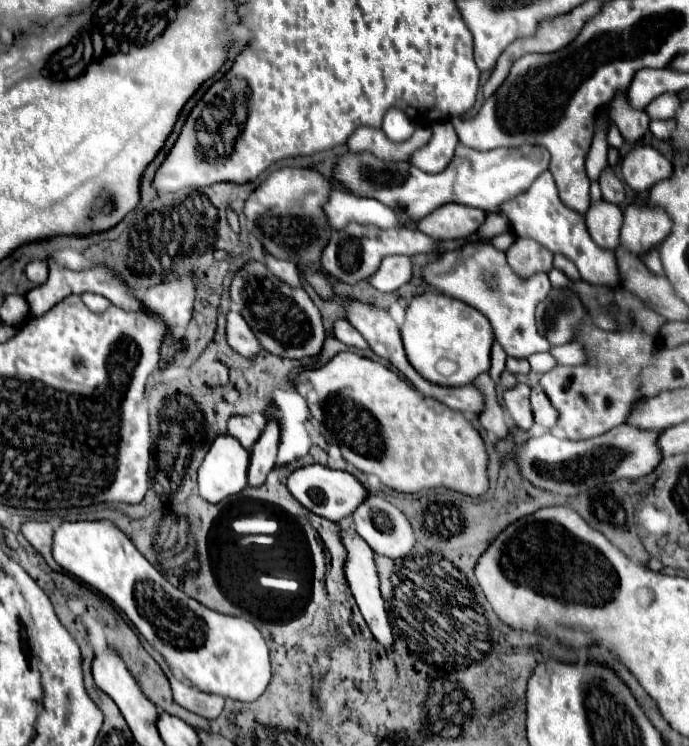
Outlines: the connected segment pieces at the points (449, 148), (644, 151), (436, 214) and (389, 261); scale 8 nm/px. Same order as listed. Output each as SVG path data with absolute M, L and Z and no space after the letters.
M449 121L435 123L431 141L425 147L421 147L419 151L413 153L409 163L419 167L421 171L439 173L451 163L457 145L459 145L459 139L455 135L453 125Z
M637 145L623 159L623 179L637 193L651 189L655 183L669 179L671 175L673 165L657 149Z
M447 203L417 223L417 229L433 239L467 239L485 221L485 211Z
M391 255L385 257L375 275L371 275L367 281L377 291L391 293L405 285L411 279L411 259L405 255Z

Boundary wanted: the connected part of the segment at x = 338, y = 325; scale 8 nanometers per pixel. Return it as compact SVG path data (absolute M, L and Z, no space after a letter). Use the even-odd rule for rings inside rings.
M337 319L335 323L333 323L333 335L339 339L339 341L343 341L343 343L347 343L347 345L353 345L353 347L359 347L359 349L367 349L367 341L359 335L359 331L355 331L345 319Z

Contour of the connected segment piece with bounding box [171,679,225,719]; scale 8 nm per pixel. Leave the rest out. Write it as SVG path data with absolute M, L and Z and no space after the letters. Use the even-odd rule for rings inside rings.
M173 679L171 683L173 689L173 697L175 701L185 707L191 713L197 713L205 719L215 719L221 711L223 711L223 703L225 699L219 695L211 695L211 693L203 693L193 685L185 685L177 679Z

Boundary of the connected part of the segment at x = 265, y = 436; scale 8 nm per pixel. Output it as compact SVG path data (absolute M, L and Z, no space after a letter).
M269 419L261 437L251 449L251 465L249 465L249 485L259 487L263 485L267 473L275 467L279 447L279 421Z

